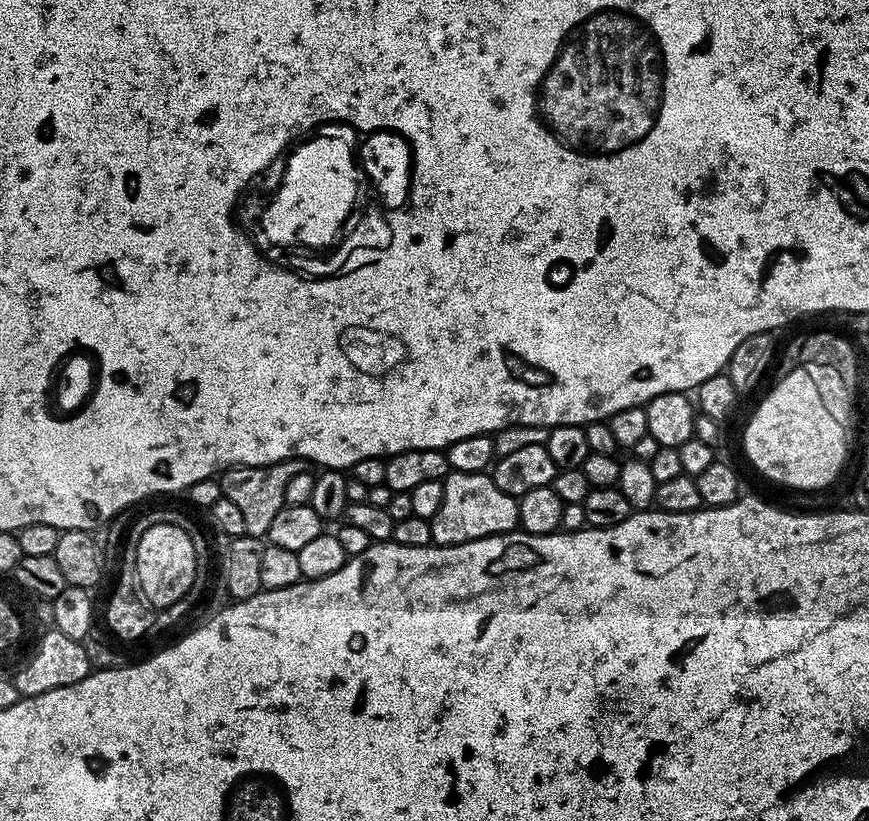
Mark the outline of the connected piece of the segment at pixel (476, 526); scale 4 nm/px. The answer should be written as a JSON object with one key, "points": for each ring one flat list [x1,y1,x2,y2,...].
{"points":[[449,471,443,482,442,506,431,520,433,545,465,544,517,531,520,522,517,497,498,490,488,472]]}

